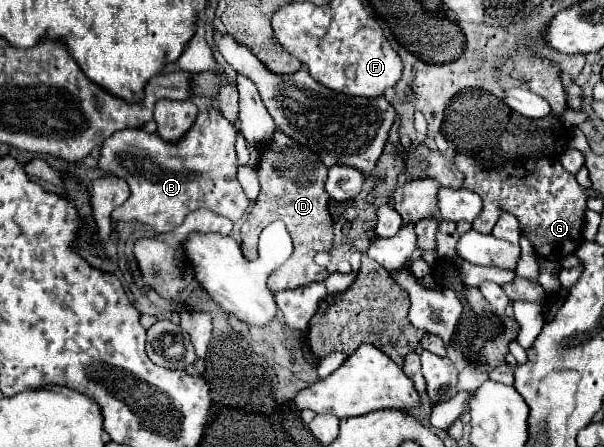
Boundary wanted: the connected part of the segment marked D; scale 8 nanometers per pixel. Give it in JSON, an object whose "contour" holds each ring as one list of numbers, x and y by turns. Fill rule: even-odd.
{"contour":[[277,131,277,139,275,139,273,147,265,149,261,153,257,175,259,175,259,183,261,183,261,193,241,227,243,255,247,259,255,259,259,233,271,221,279,219,287,225,287,231,295,245,295,251,287,259,287,263,281,265,269,277,271,291,277,293,277,291,285,291,285,289,297,289,303,285,311,285,315,281,325,281,329,277,329,271,319,267,313,261,313,257,319,251,331,251,333,237,335,237,335,233,333,233,335,223,327,209,327,205,329,205,329,195,325,191,327,167,321,163,321,159,313,151,309,151,307,147,289,139,287,135,281,135,281,131]]}

